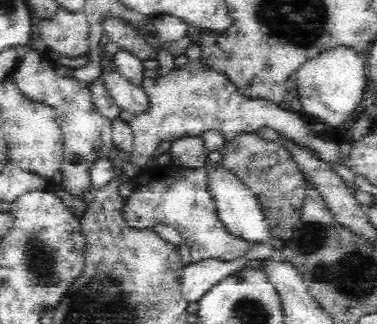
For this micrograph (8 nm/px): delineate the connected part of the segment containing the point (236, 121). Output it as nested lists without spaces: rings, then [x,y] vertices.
[[[203,60],[189,62],[181,68],[175,68],[173,72],[161,76],[161,78],[143,78],[141,82],[143,92],[147,94],[147,108],[131,118],[131,128],[135,134],[135,146],[129,154],[133,166],[143,168],[157,150],[157,146],[163,140],[179,140],[187,136],[201,136],[203,132],[219,132],[223,136],[223,146],[229,146],[231,140],[235,140],[241,134],[255,134],[259,128],[273,128],[279,134],[289,136],[299,146],[305,146],[321,156],[323,162],[335,164],[339,162],[339,142],[327,142],[321,138],[315,138],[311,130],[307,128],[309,122],[305,122],[303,112],[289,112],[285,108],[279,108],[279,104],[273,104],[271,100],[263,98],[249,98],[239,92],[235,82],[223,72],[215,70]]]

